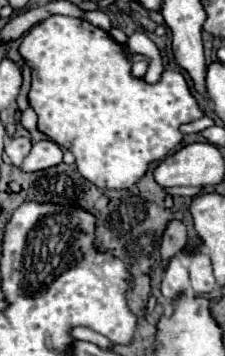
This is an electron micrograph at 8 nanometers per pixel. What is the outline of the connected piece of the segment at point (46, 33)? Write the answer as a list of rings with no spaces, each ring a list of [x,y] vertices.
[[[48,16],[44,22],[32,26],[26,36],[22,38],[22,44],[20,44],[20,54],[26,62],[26,66],[30,66],[32,70],[32,88],[30,88],[30,94],[28,94],[28,100],[30,100],[30,106],[36,110],[38,114],[38,130],[44,132],[50,140],[54,140],[56,144],[68,148],[74,156],[76,156],[76,166],[80,170],[80,174],[90,180],[92,184],[96,184],[98,188],[116,188],[116,190],[124,190],[124,188],[130,188],[134,182],[138,182],[148,164],[154,162],[154,160],[162,160],[164,156],[168,156],[182,140],[182,132],[180,132],[180,124],[184,122],[192,122],[196,118],[202,116],[202,110],[198,106],[198,102],[194,100],[194,96],[190,94],[188,90],[188,84],[186,84],[186,78],[180,74],[180,72],[174,72],[174,70],[166,70],[162,74],[162,80],[158,84],[146,84],[142,78],[132,78],[130,76],[130,62],[122,50],[122,46],[118,42],[114,42],[110,38],[108,32],[100,30],[98,26],[90,24],[88,20],[80,20],[80,18],[70,18],[70,16]]]

